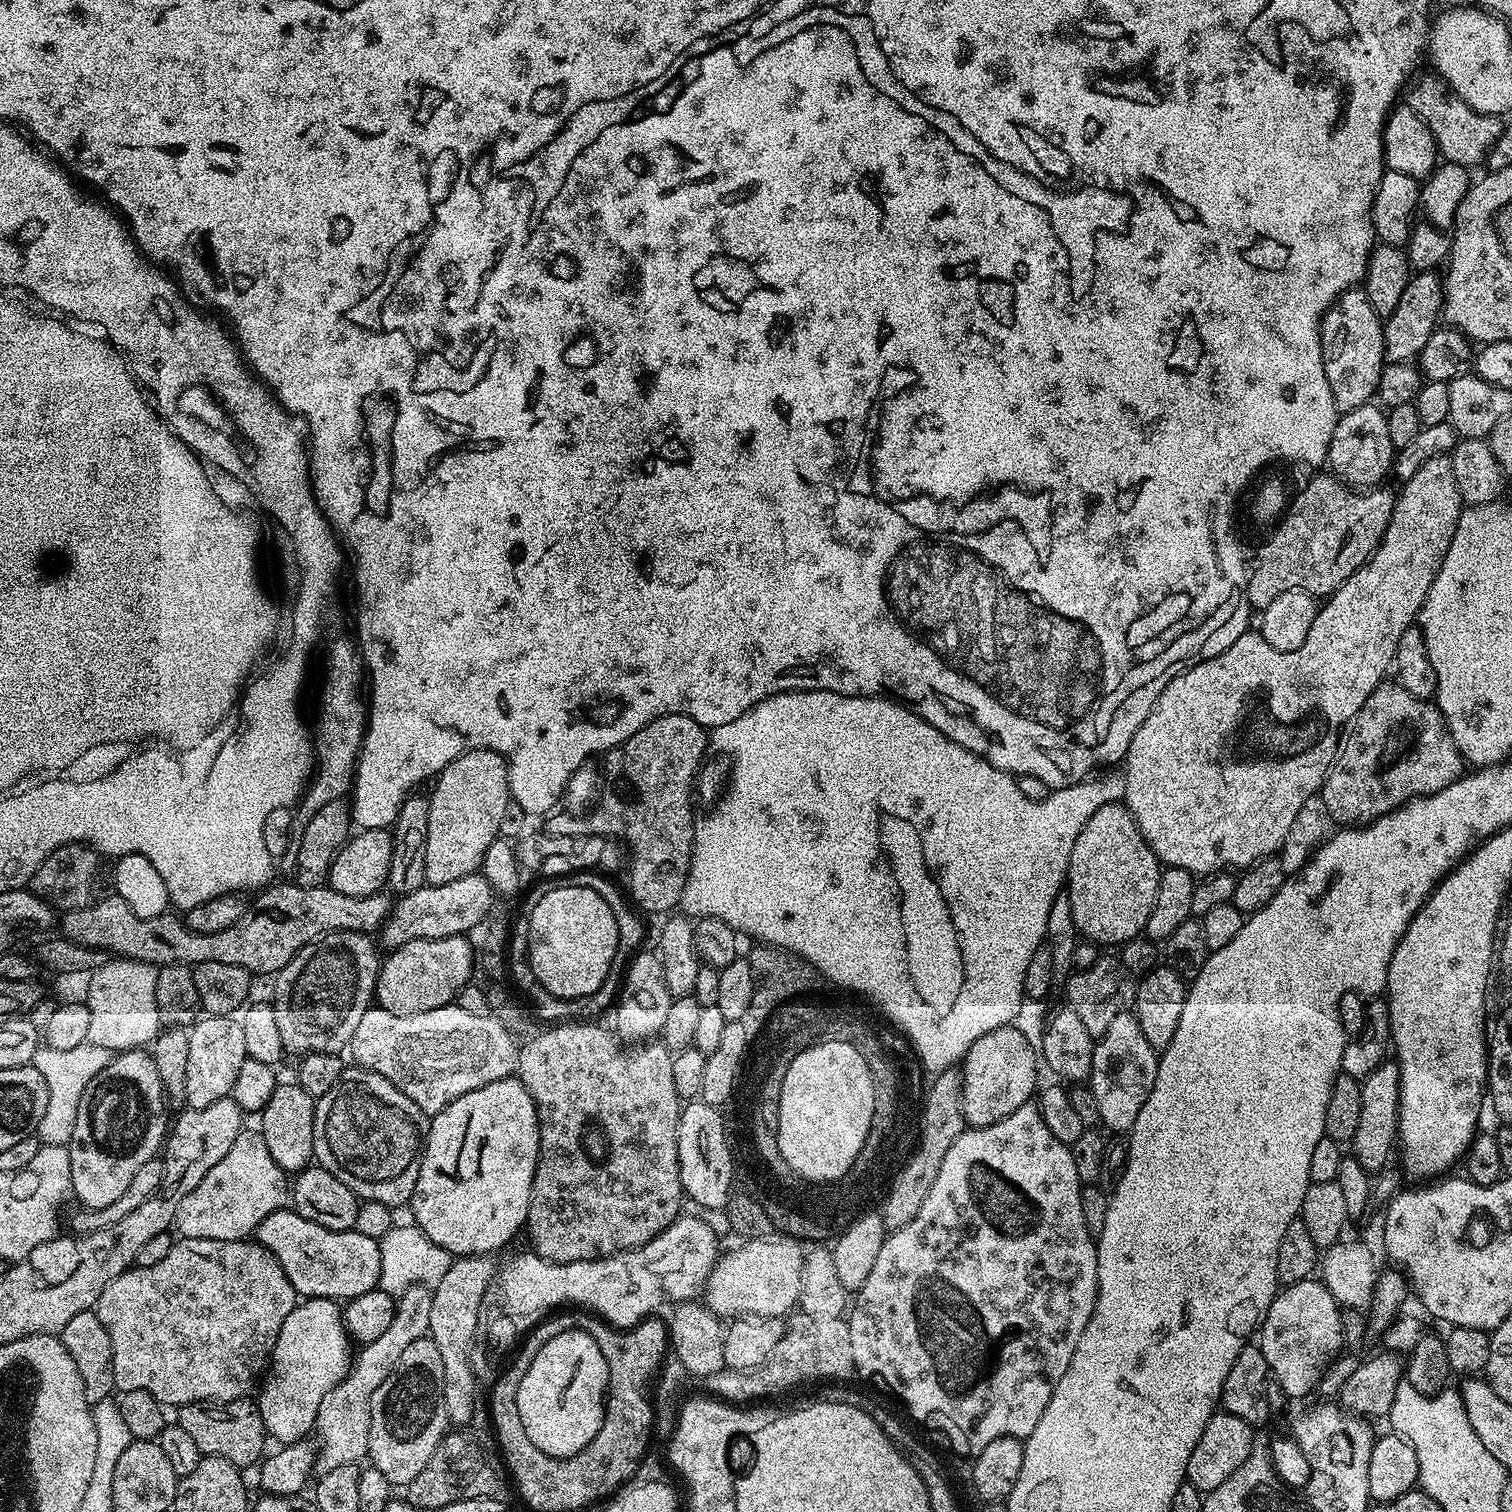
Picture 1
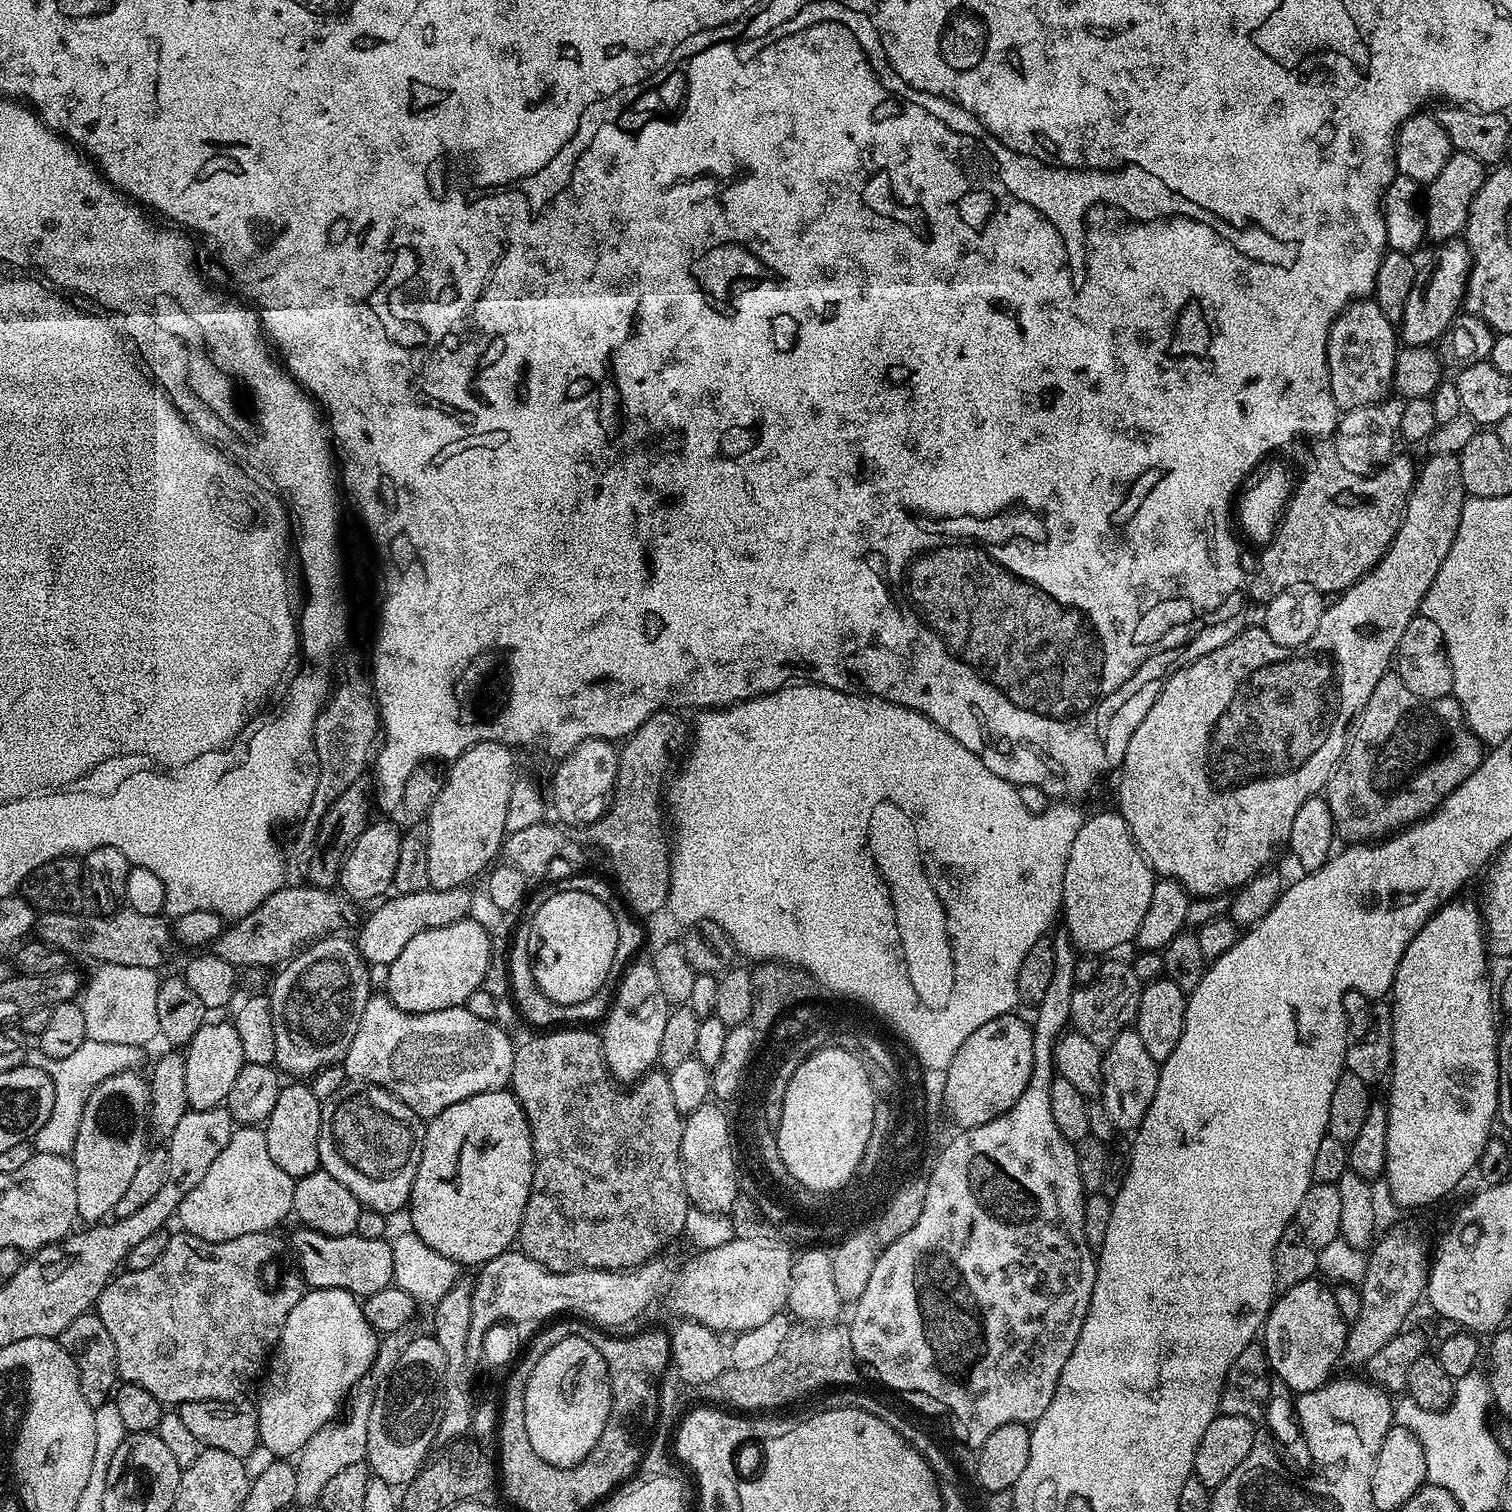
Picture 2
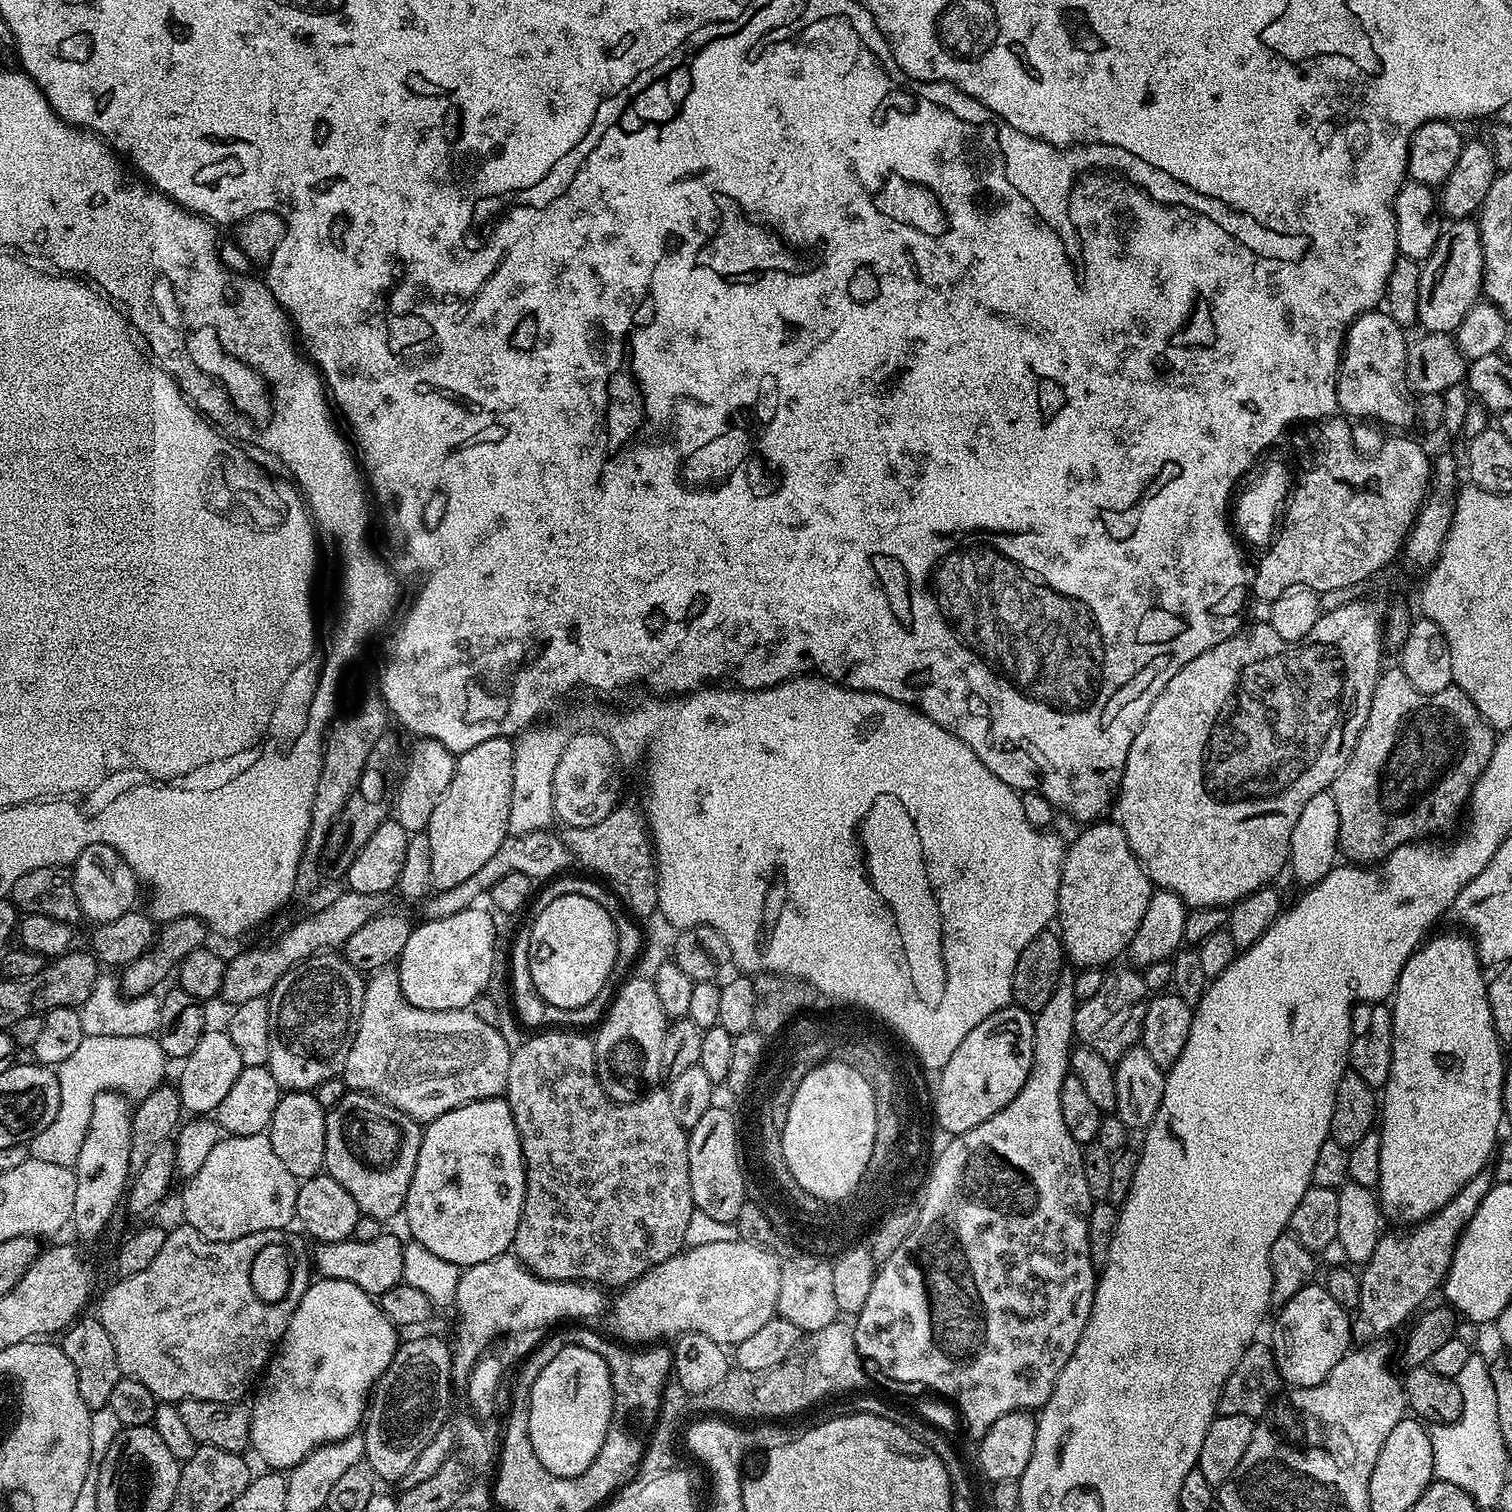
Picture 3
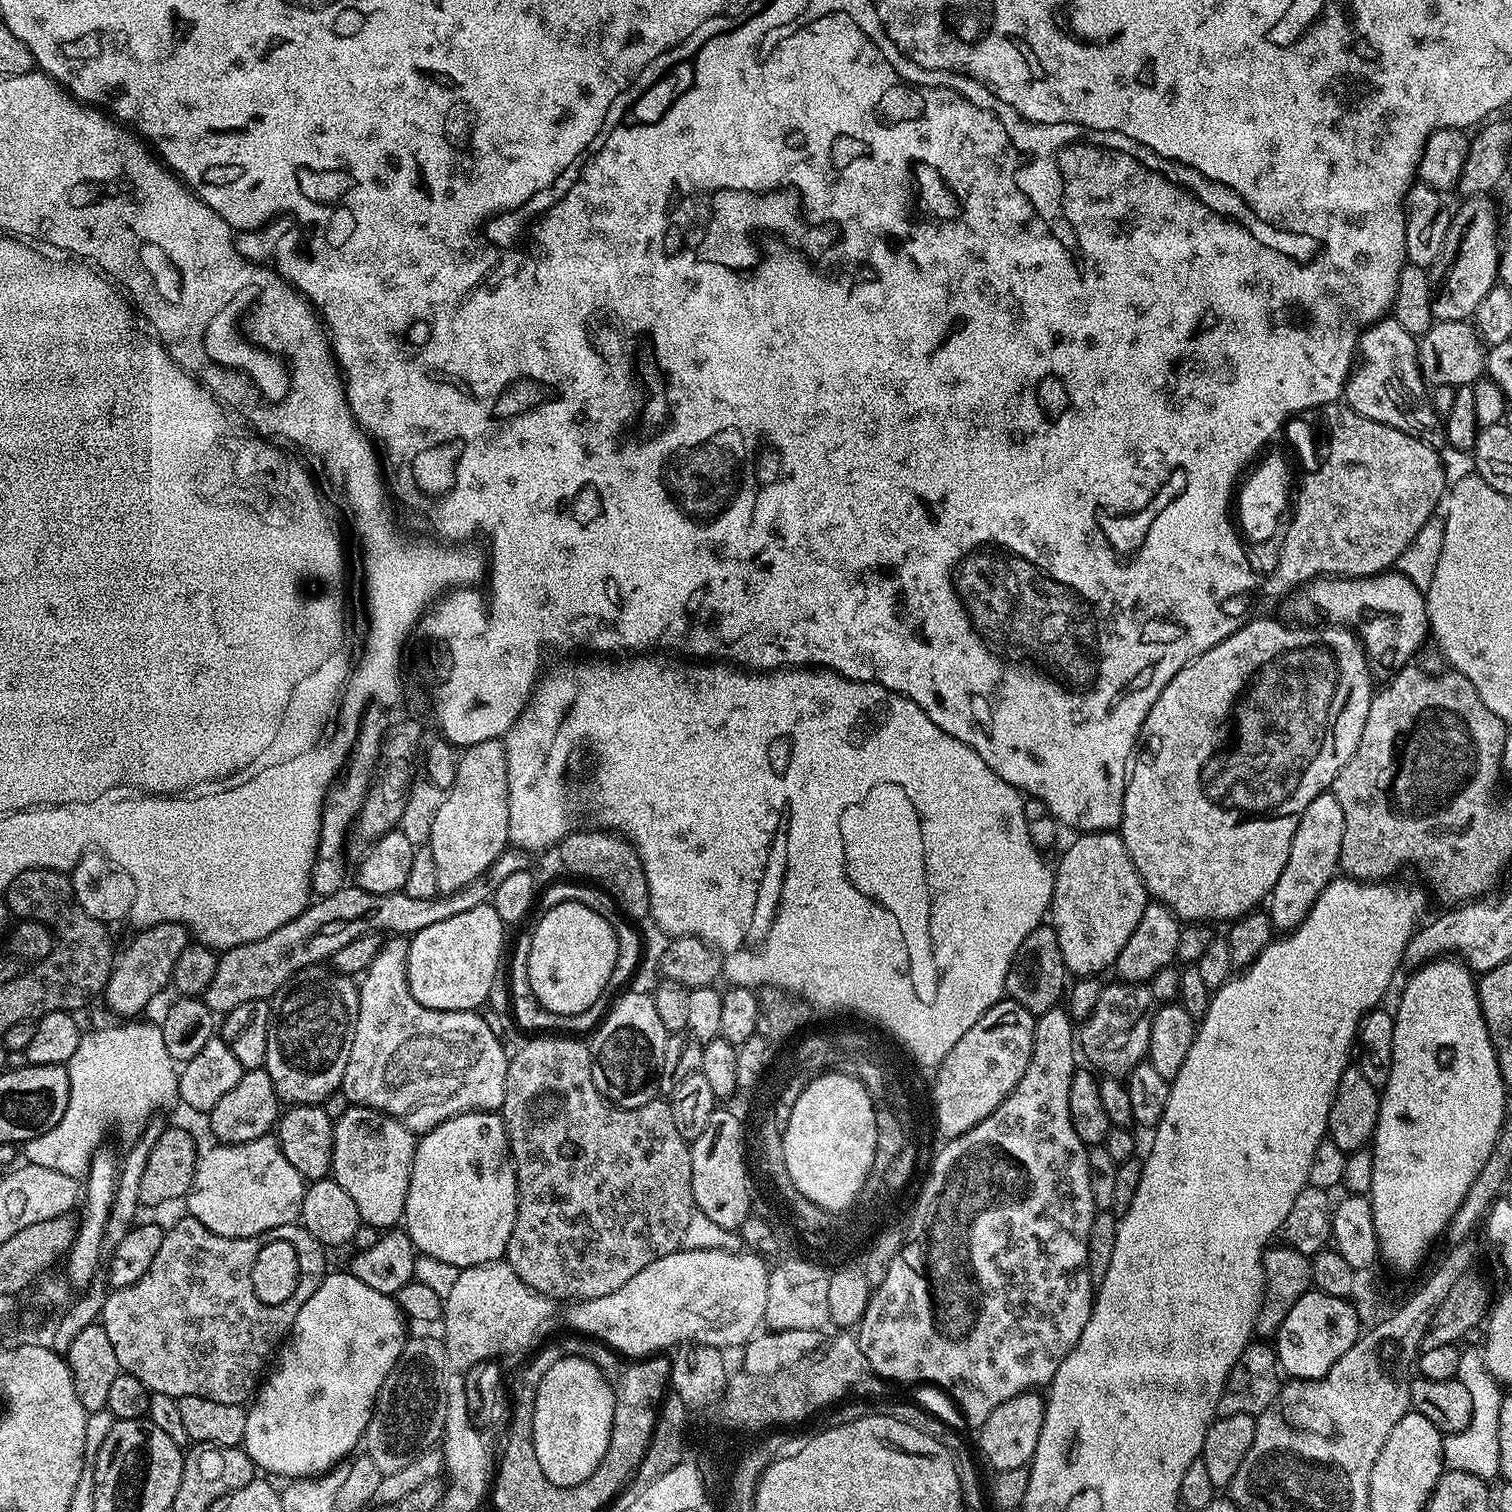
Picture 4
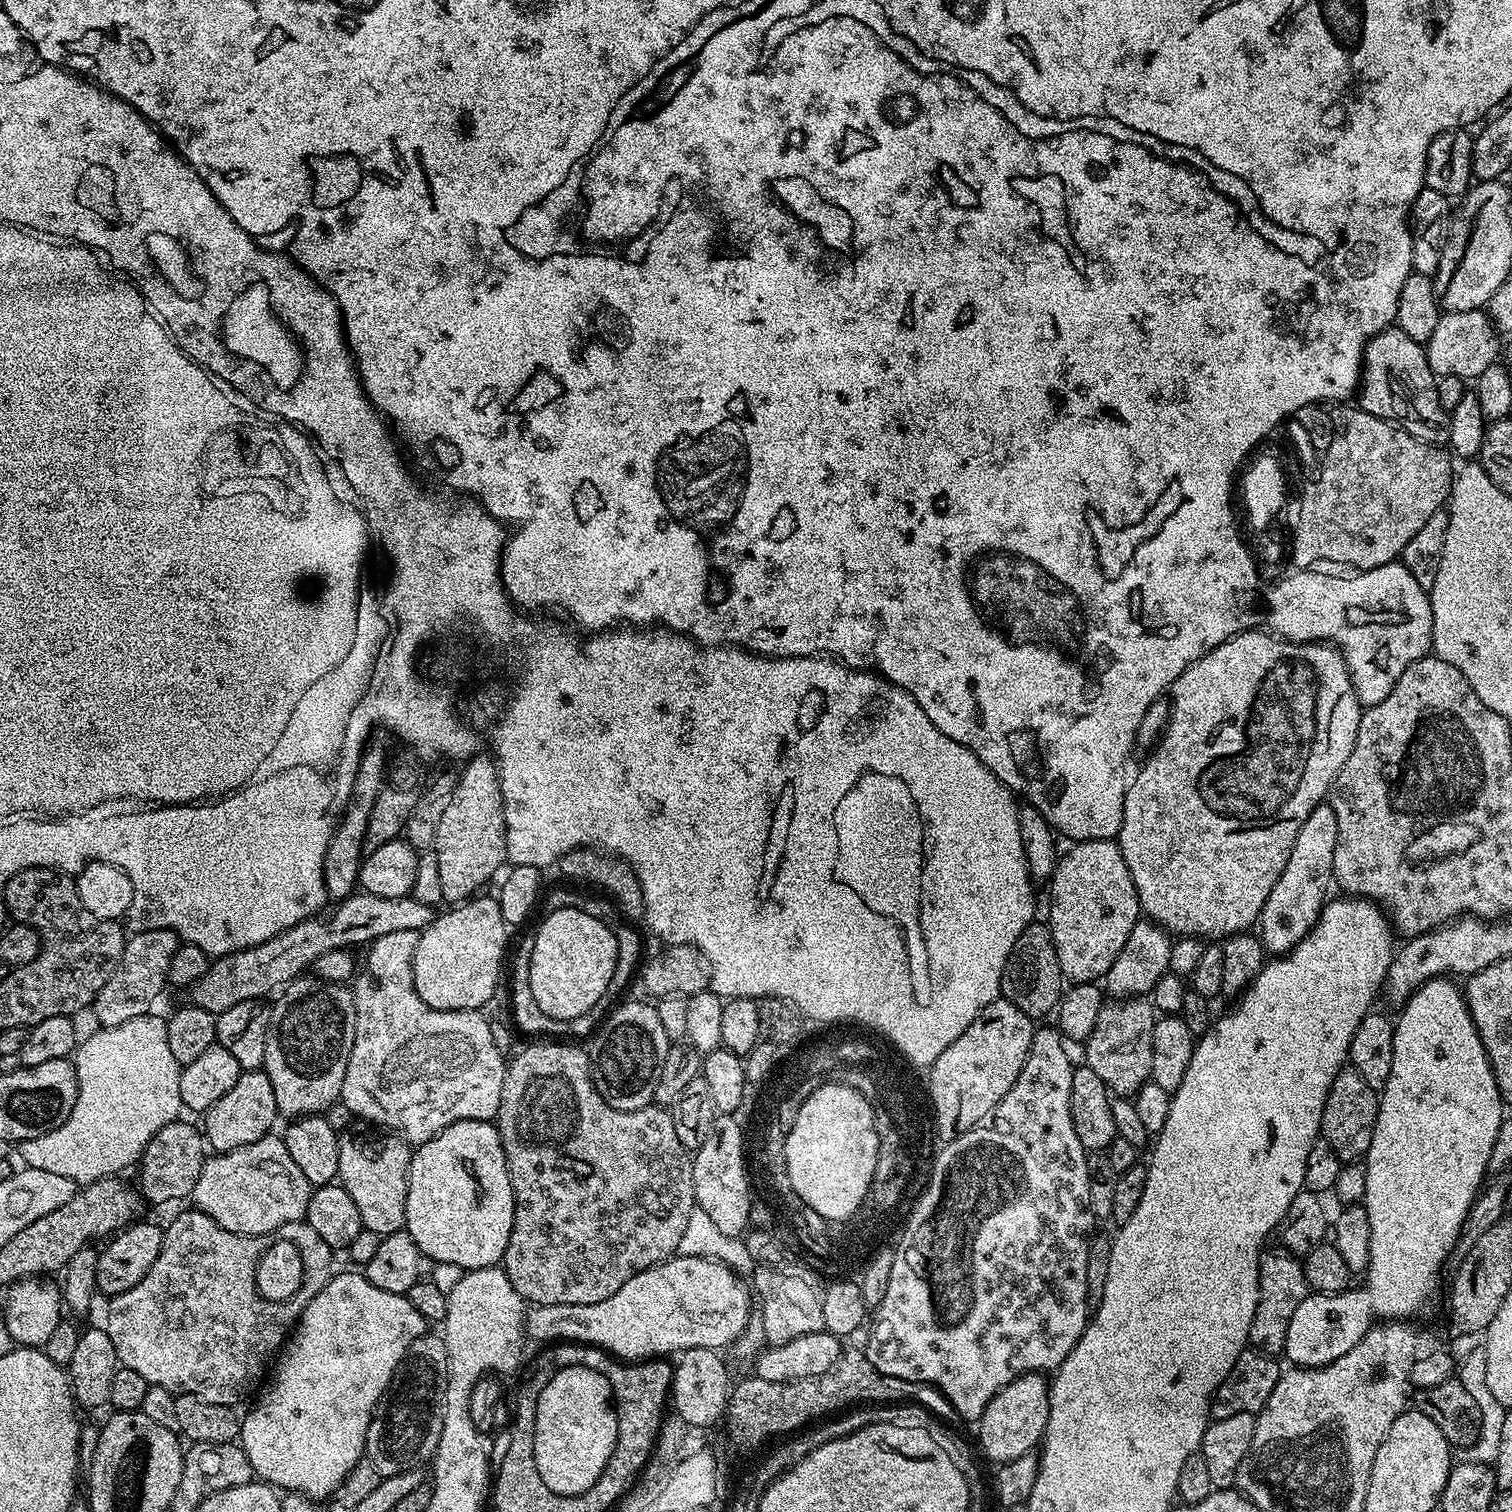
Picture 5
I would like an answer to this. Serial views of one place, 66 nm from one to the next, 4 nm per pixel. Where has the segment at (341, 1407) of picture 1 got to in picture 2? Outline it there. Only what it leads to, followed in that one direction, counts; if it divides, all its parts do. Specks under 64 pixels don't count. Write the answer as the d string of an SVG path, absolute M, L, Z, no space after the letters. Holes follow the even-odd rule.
M408 1330L387 1333L380 1340L380 1349L376 1351L376 1361L372 1363L372 1369L352 1387L342 1418L318 1429L310 1438L310 1442L306 1442L306 1446L300 1449L298 1459L294 1464L298 1478L295 1499L297 1505L315 1505L319 1501L322 1490L326 1490L326 1482L330 1482L330 1478L334 1478L334 1474L338 1474L338 1470L342 1470L346 1466L354 1466L354 1462L365 1459L366 1426L370 1422L370 1406L374 1402L381 1383L392 1373L398 1358L402 1358L402 1350L406 1350L412 1337L413 1333Z

